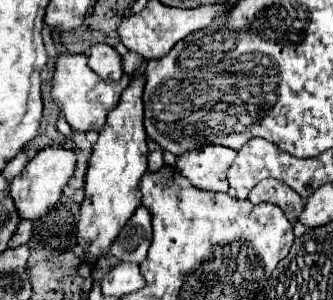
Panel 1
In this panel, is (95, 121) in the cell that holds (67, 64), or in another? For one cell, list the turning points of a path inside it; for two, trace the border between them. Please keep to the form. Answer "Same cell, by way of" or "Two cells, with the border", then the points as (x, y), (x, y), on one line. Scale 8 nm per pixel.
Same cell, by way of (77, 83), (92, 118)

